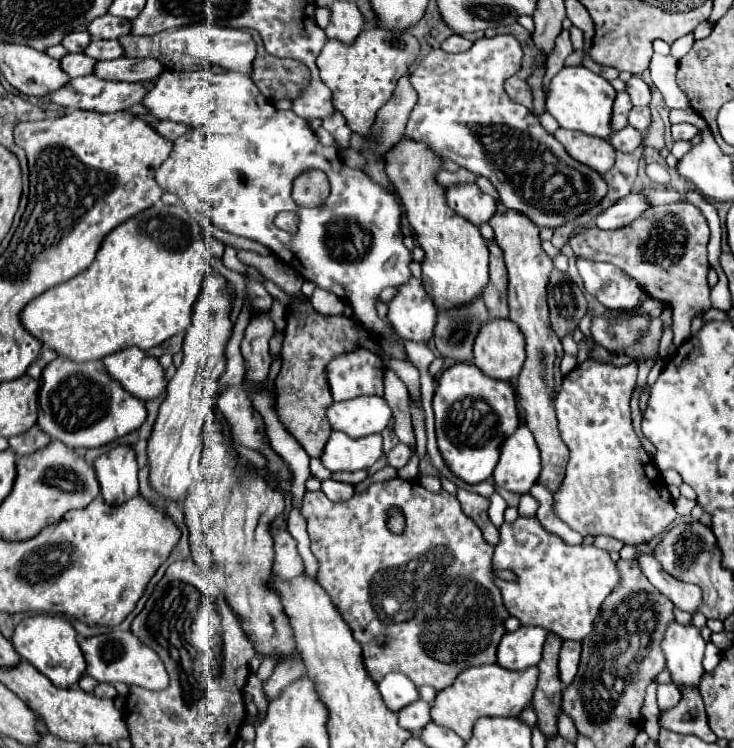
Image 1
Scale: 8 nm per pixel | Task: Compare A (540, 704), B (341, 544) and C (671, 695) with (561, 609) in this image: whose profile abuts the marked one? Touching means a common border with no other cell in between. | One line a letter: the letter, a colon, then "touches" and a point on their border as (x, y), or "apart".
A: touches (557, 635)
B: touches (496, 585)
C: apart

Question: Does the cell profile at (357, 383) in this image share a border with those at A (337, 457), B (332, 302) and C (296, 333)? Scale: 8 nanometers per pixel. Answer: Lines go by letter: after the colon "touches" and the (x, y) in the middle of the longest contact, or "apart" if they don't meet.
A: apart
B: apart
C: touches (325, 370)

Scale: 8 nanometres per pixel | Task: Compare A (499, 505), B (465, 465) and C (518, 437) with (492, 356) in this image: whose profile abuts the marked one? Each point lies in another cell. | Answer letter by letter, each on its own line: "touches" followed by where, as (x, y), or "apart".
A: apart
B: touches (490, 376)
C: apart

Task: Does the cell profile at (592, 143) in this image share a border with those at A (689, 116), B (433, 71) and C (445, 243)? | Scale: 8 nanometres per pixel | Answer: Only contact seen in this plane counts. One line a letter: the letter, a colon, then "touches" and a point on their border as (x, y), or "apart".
A: apart
B: touches (573, 157)
C: apart

